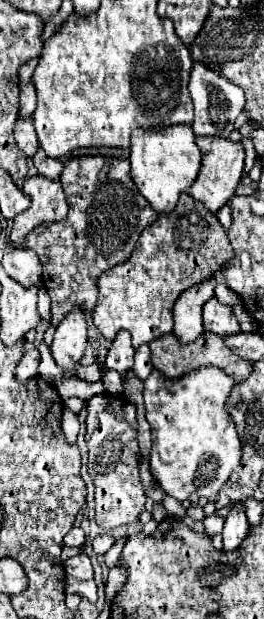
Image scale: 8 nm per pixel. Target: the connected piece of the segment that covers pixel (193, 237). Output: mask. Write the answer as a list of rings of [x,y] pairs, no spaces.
[[[187,193],[181,195],[173,213],[161,213],[159,219],[141,233],[133,257],[125,265],[117,265],[101,273],[97,287],[99,299],[93,309],[93,325],[99,333],[113,341],[125,329],[133,337],[133,347],[151,343],[173,329],[173,305],[179,295],[211,279],[235,257],[227,233],[219,219],[205,209],[203,203],[193,201]]]

